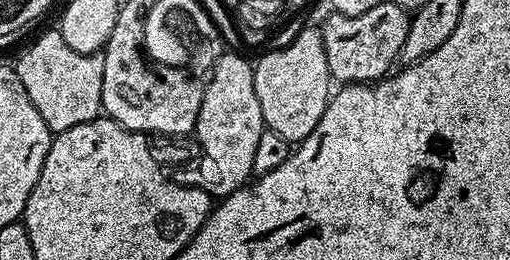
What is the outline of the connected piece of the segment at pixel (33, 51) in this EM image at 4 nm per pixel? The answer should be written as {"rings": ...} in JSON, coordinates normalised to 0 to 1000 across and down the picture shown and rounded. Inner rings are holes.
{"rings":[[[98,112],[37,219],[31,269],[55,373],[63,373],[63,404],[71,404],[71,435],[86,450],[100,512],[131,504],[141,496],[141,481],[165,481],[173,465],[194,454],[200,427],[200,315],[204,312],[204,235],[198,208],[149,204],[149,188],[133,188],[125,142],[112,112]]]}

